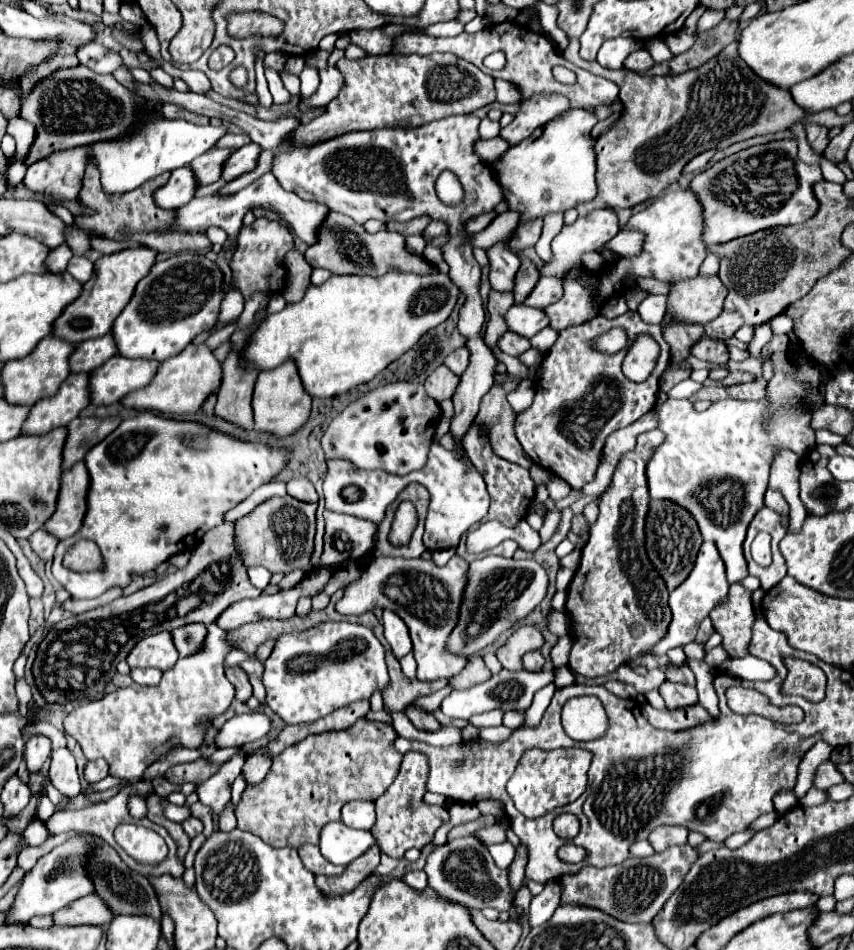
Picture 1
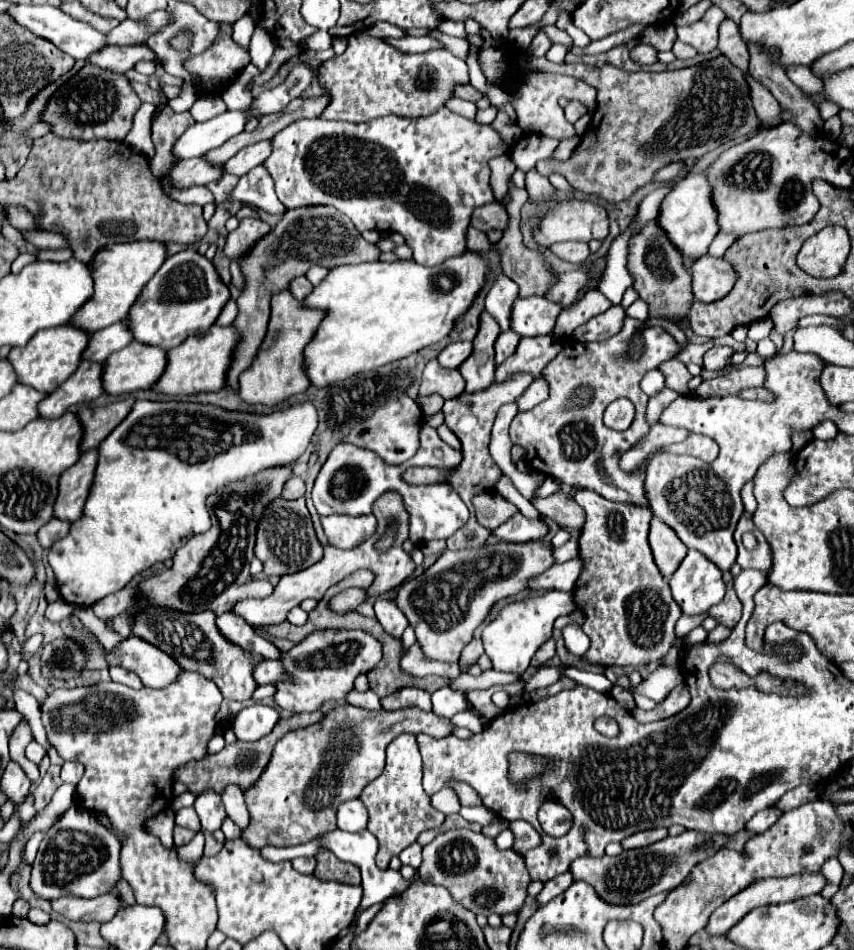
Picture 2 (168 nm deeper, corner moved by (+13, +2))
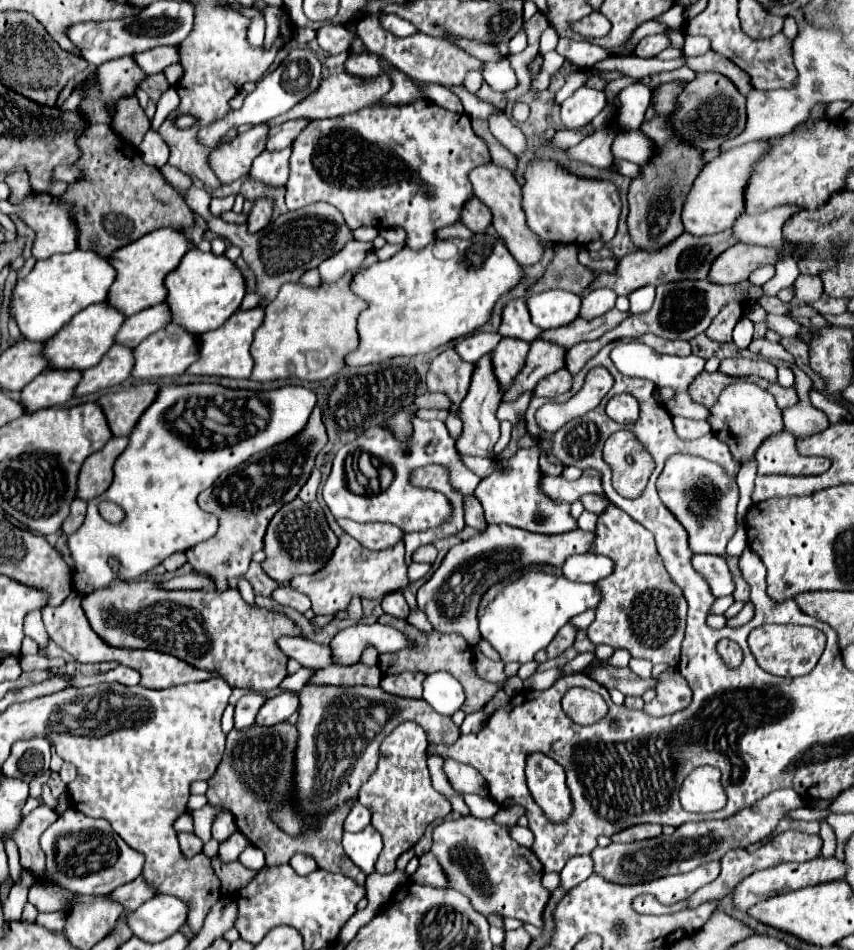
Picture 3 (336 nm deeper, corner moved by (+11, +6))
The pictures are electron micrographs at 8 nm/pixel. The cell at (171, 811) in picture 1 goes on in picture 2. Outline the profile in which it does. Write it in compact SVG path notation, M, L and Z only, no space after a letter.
M182 808L182 810L178 810L176 812L176 824L186 826L186 828L190 828L194 832L200 830L200 818L198 818L198 814L196 814L194 808Z

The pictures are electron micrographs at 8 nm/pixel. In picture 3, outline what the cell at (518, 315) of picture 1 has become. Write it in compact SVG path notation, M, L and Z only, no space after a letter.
M548 290L526 300L532 322L542 330L560 328L576 320L580 312L580 298L564 290Z

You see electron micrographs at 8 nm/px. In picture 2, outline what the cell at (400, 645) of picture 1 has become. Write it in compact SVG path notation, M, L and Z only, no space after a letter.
M378 598L374 604L376 610L376 618L378 622L384 626L384 630L392 636L402 636L404 628L408 626L408 620L404 616L404 612L398 608L396 602L388 600L388 598Z

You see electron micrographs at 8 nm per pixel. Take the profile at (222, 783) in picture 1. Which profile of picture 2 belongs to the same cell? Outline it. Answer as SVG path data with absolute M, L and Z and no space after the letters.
M204 792L202 796L198 796L196 802L194 802L194 810L200 816L202 830L208 830L208 832L220 830L224 818L228 816L226 810L224 810L224 804L220 800L220 796L214 794L214 792Z

